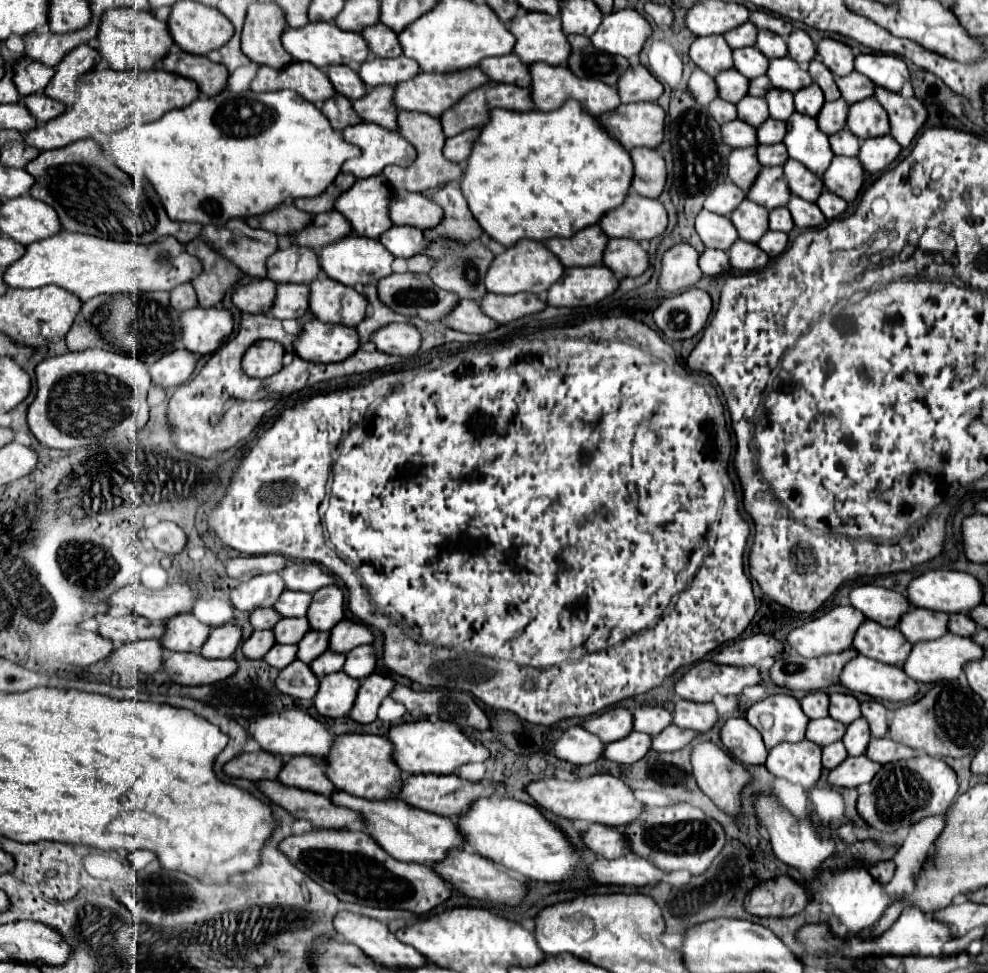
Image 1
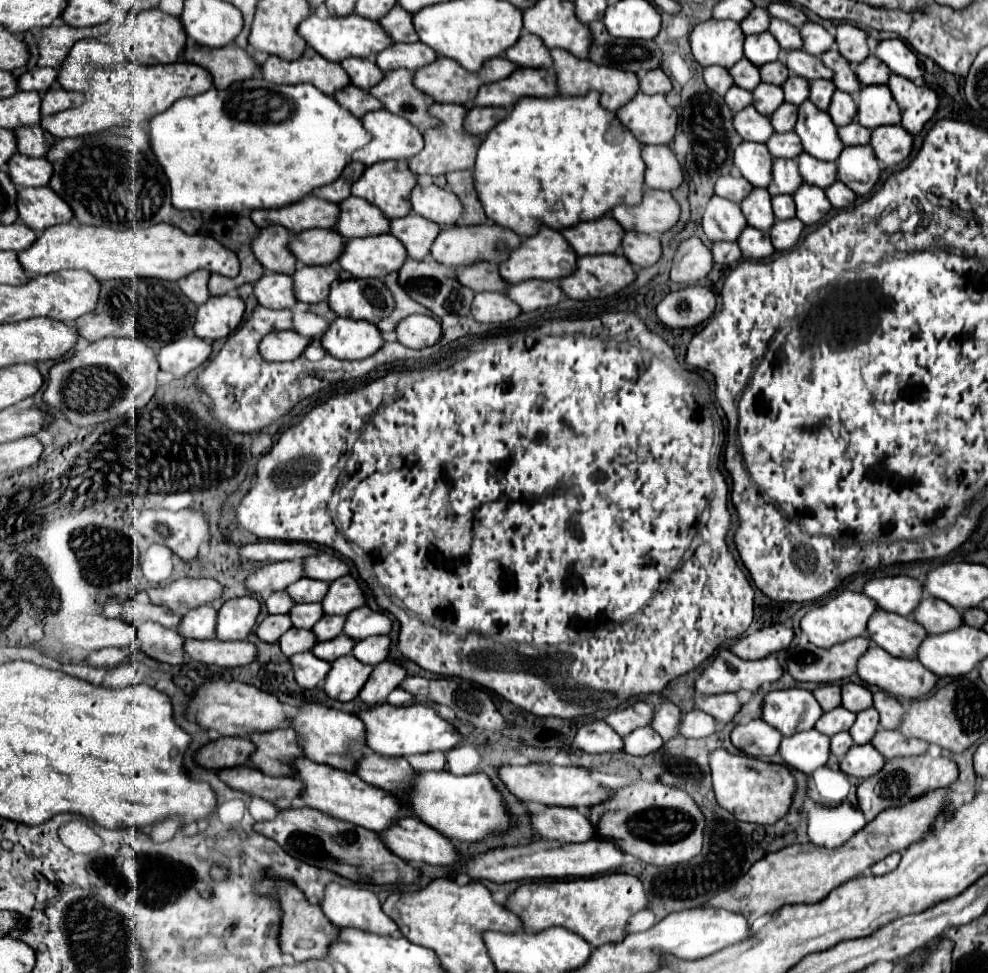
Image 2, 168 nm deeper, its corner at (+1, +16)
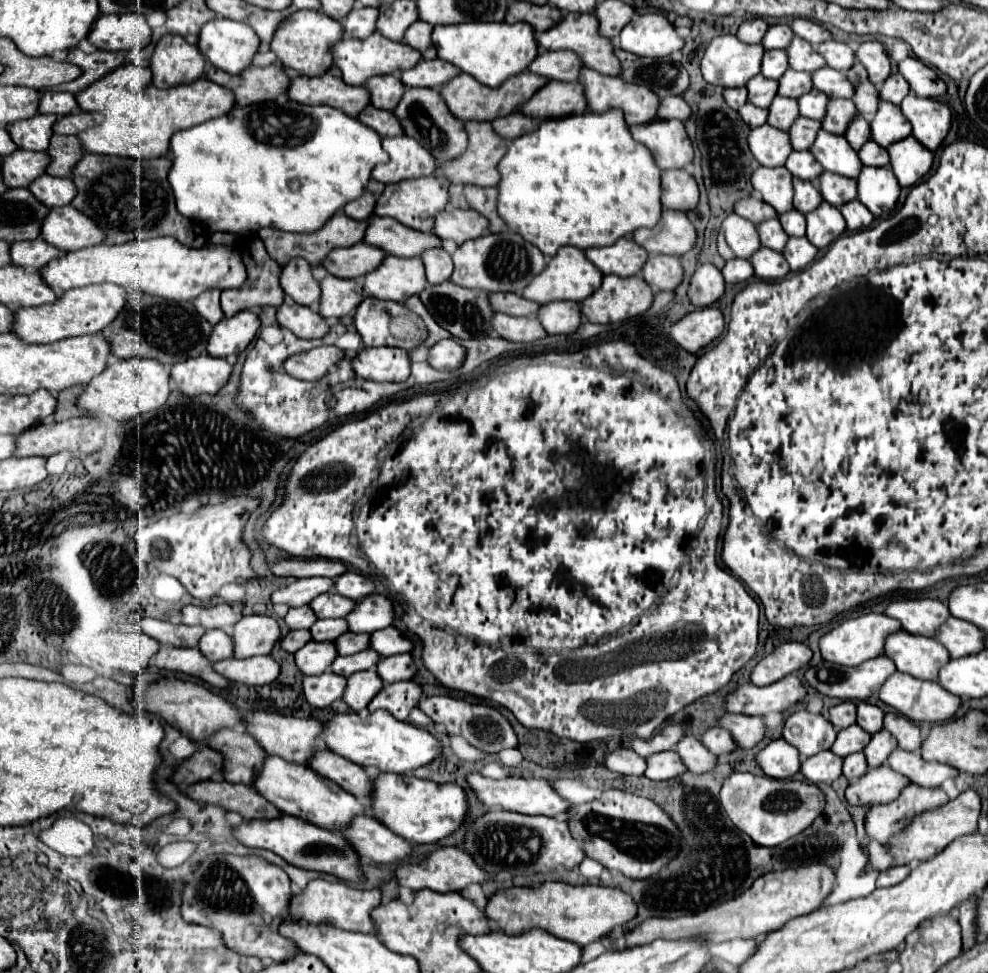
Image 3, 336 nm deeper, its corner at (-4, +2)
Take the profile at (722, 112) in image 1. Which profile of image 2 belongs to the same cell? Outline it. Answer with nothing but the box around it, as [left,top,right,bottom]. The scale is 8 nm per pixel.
[725,86,751,112]

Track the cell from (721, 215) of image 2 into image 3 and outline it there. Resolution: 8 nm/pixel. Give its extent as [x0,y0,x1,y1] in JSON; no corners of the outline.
[718,214,762,260]

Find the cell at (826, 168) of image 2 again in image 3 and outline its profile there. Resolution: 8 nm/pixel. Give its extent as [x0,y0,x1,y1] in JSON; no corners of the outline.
[820,172,858,208]

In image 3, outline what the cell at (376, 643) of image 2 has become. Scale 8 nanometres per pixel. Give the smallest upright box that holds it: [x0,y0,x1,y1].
[376,654,418,684]

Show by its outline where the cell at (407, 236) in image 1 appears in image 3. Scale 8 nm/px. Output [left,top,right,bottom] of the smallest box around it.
[422,250,452,286]

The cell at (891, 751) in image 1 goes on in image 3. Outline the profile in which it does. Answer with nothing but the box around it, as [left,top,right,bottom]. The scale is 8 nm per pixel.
[888,748,960,788]

